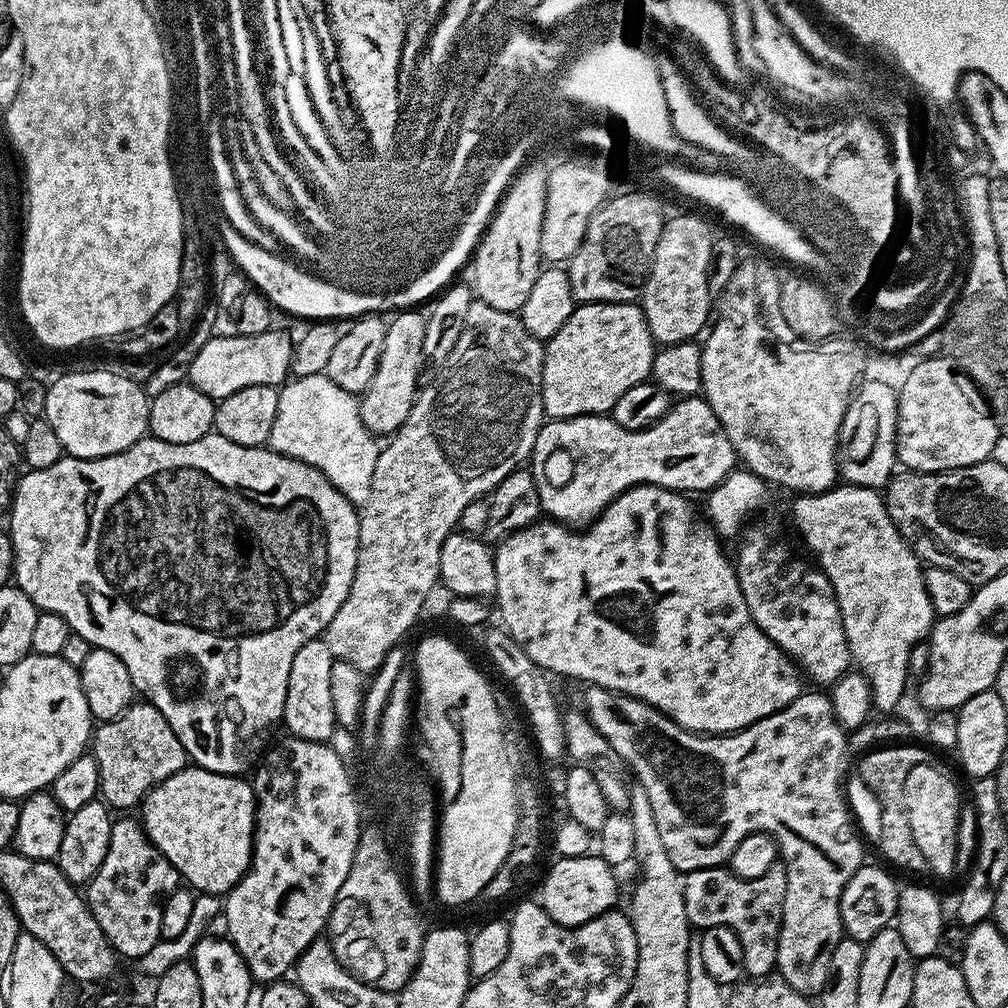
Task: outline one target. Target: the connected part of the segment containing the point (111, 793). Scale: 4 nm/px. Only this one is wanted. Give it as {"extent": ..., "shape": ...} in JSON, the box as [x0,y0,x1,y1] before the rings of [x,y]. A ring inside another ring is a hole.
{"extent":[90,702,189,810],"shape":[[[133,702],[117,720],[103,721],[91,737],[90,755],[98,762],[99,799],[112,810],[137,807],[152,788],[189,763],[188,752],[170,730],[170,722],[147,702]]]}

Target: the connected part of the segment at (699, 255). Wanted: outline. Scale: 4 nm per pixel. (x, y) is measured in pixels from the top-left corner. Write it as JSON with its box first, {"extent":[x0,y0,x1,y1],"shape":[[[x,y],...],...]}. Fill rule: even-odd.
{"extent":[642,215,714,345],"shape":[[[669,215],[665,219],[642,293],[644,316],[657,345],[677,344],[699,337],[705,331],[709,323],[708,303],[714,300],[708,292],[713,239],[714,231],[700,216]]]}

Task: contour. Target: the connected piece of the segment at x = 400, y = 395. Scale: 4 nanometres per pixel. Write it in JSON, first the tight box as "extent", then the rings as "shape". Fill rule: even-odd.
{"extent":[359,310,426,434],"shape":[[[408,310],[403,315],[396,314],[391,317],[393,320],[388,324],[388,333],[384,339],[378,368],[370,386],[359,397],[362,422],[374,434],[399,432],[402,422],[406,422],[412,404],[417,398],[418,385],[421,383],[420,367],[426,364],[424,355],[426,319],[416,312],[419,311]]]}

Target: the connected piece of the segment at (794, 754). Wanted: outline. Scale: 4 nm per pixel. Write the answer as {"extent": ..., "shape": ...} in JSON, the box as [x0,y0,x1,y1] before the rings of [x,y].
{"extent":[583,686,866,998],"shape":[[[595,686],[589,687],[587,689],[589,692],[584,696],[583,707],[586,709],[586,715],[589,720],[591,720],[592,725],[606,738],[606,742],[610,742],[610,746],[614,746],[614,750],[618,750],[618,754],[624,759],[624,763],[628,765],[631,773],[635,776],[638,781],[639,787],[646,790],[646,794],[650,798],[650,806],[654,810],[654,822],[658,822],[658,831],[662,834],[662,843],[666,846],[666,854],[670,854],[670,862],[674,862],[677,872],[683,874],[686,872],[693,872],[694,870],[702,870],[703,868],[719,868],[725,862],[731,861],[734,850],[738,846],[738,842],[742,842],[742,838],[746,838],[750,834],[755,832],[767,832],[769,836],[773,836],[776,840],[776,846],[779,855],[782,857],[782,863],[784,869],[786,870],[786,898],[784,899],[784,918],[780,921],[780,934],[778,936],[778,958],[776,959],[775,971],[778,973],[779,979],[785,980],[788,985],[794,990],[798,990],[798,994],[805,998],[813,998],[812,996],[819,997],[821,993],[827,989],[828,986],[828,971],[830,970],[830,962],[832,961],[832,955],[834,950],[838,946],[838,942],[845,935],[843,919],[840,917],[840,899],[843,896],[844,887],[847,883],[854,877],[854,874],[861,865],[865,863],[866,858],[864,858],[864,844],[860,841],[860,836],[856,833],[856,828],[852,825],[852,816],[848,813],[848,804],[844,801],[844,788],[840,783],[844,780],[844,771],[848,768],[848,736],[849,733],[846,731],[843,724],[840,723],[840,717],[836,715],[835,710],[832,708],[832,701],[827,695],[824,696],[823,691],[812,690],[816,692],[808,692],[808,690],[801,691],[798,698],[794,698],[794,702],[790,702],[790,706],[786,706],[782,710],[778,710],[774,714],[770,714],[766,718],[762,718],[758,722],[754,722],[750,726],[746,726],[742,730],[737,732],[725,732],[723,734],[701,734],[699,732],[688,732],[682,726],[678,726],[678,722],[674,722],[666,714],[662,714],[654,706],[650,706],[646,702],[641,700],[635,700],[633,696],[623,696],[621,692],[611,692],[608,688],[598,688]]]}

